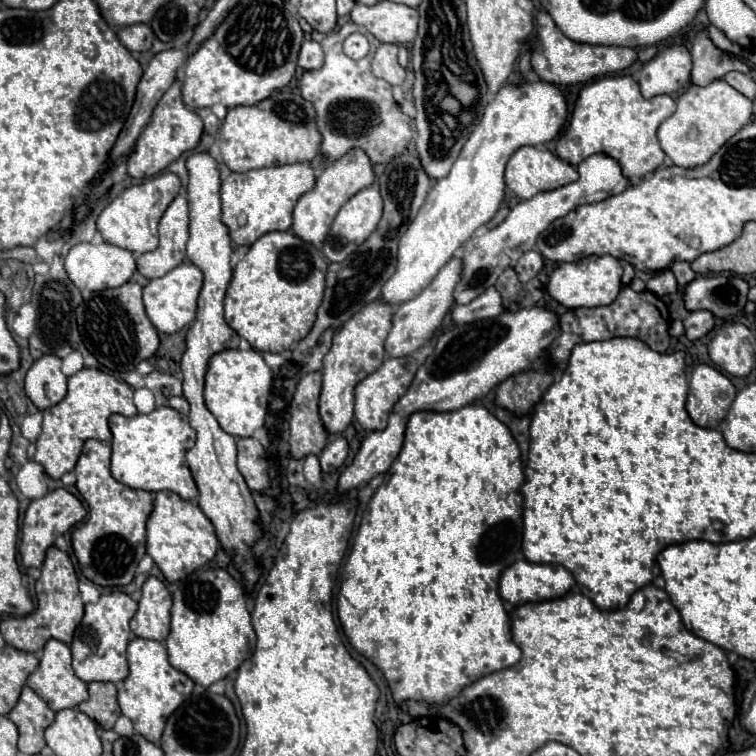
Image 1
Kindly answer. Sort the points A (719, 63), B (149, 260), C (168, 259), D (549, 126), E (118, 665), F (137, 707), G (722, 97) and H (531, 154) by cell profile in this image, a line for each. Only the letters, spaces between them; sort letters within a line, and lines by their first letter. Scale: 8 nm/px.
A
B C
D
E
F
G
H

